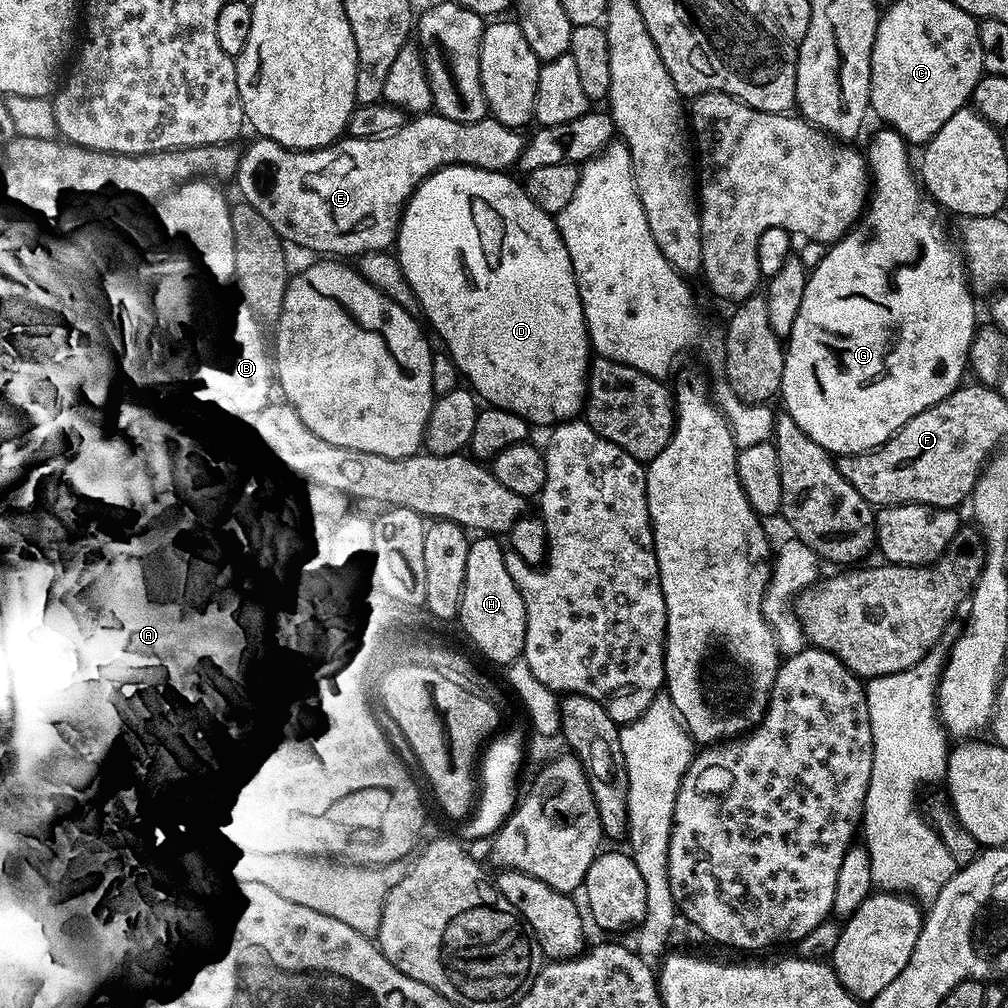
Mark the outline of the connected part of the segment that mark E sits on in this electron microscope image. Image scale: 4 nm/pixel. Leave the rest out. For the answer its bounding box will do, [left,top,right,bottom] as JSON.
[238,114,526,258]

